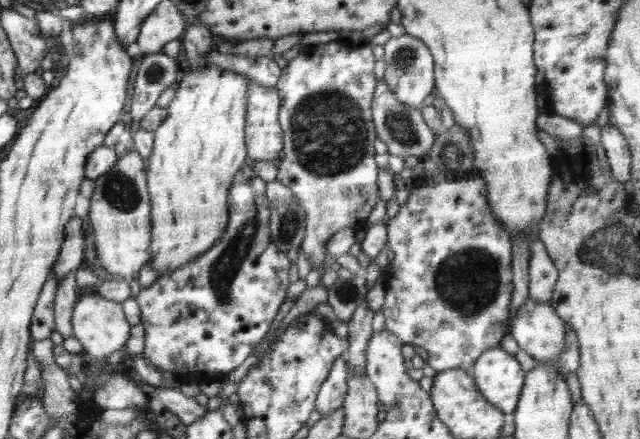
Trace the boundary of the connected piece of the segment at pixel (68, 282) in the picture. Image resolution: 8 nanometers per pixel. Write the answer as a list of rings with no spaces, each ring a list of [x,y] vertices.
[[[72,270],[62,278],[56,288],[53,313],[55,316],[54,330],[64,339],[72,338],[72,314],[79,296],[76,294],[76,270]]]

